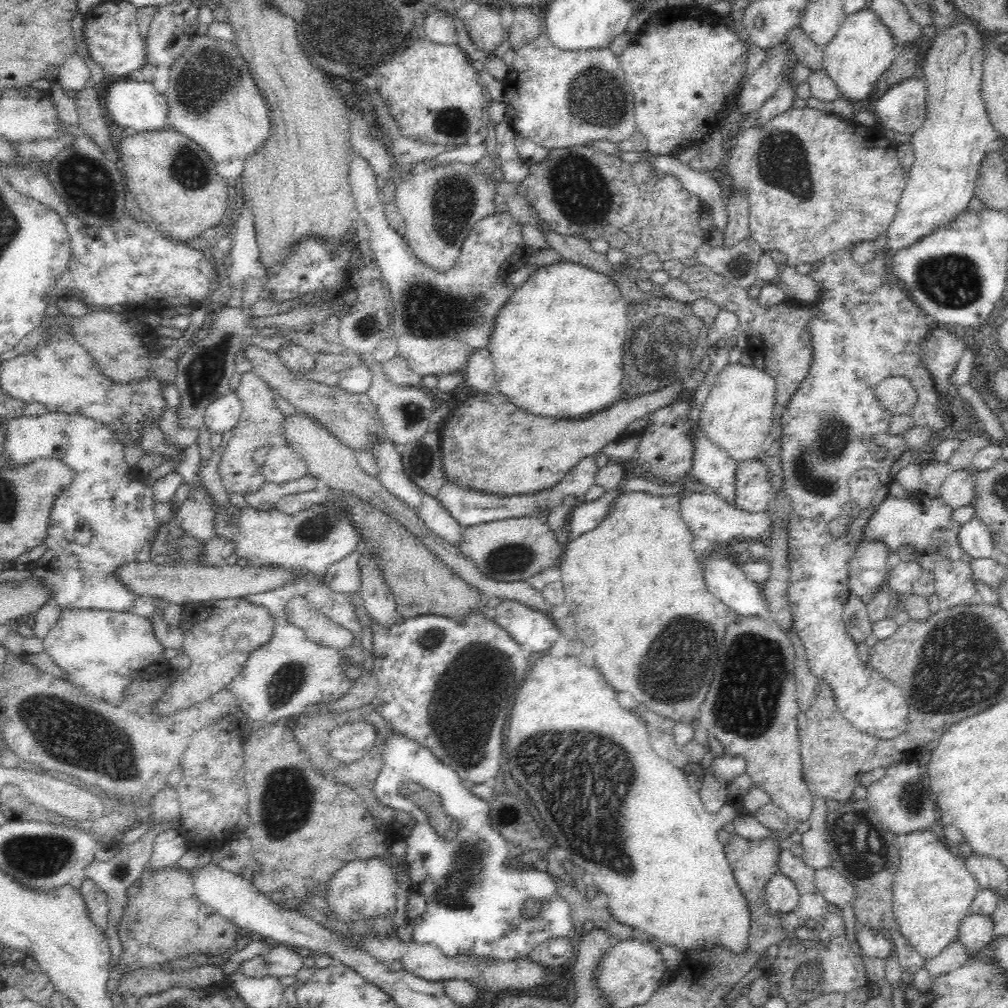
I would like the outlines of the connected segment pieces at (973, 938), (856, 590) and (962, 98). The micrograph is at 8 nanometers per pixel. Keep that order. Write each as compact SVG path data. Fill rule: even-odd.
M970 913L959 924L959 941L969 950L980 950L994 938L994 923L990 914Z
M878 540L859 544L849 564L849 595L862 597L885 585L889 573L887 556L890 553L886 546Z
M960 18L955 25L951 27L943 27L937 32L934 39L929 42L934 42L934 46L925 47L922 56L922 62L920 65L919 72L926 79L926 102L927 102L927 117L926 120L922 123L920 129L915 130L912 135L910 143L912 143L914 152L915 152L915 161L912 165L912 168L909 170L908 182L906 183L906 188L898 201L897 211L894 217L894 220L890 223L890 226L887 228L886 240L887 245L885 251L888 255L892 252L896 252L901 249L908 249L908 246L914 245L920 238L932 234L936 228L942 228L946 224L950 224L954 220L956 214L960 214L964 208L967 208L970 198L975 195L974 188L978 178L978 173L986 156L988 145L994 140L1000 138L999 132L994 128L994 125L989 121L989 116L987 113L987 108L984 102L984 99L981 97L981 78L982 78L982 62L984 62L984 53L982 50L982 34L980 34L980 28L976 23L972 23L968 18Z

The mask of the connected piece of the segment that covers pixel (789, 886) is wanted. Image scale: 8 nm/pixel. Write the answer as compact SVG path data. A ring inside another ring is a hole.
M776 873L765 886L765 899L768 906L776 912L792 912L798 904L799 892L796 885L784 874Z

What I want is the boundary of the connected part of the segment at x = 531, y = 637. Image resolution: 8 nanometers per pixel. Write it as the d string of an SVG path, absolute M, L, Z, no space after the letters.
M508 599L501 601L495 610L494 621L528 653L548 652L559 639L560 630L542 611Z

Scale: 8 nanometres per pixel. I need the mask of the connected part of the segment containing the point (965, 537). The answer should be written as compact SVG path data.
M976 516L960 526L957 540L962 551L973 559L988 558L992 554L994 542L990 529Z

